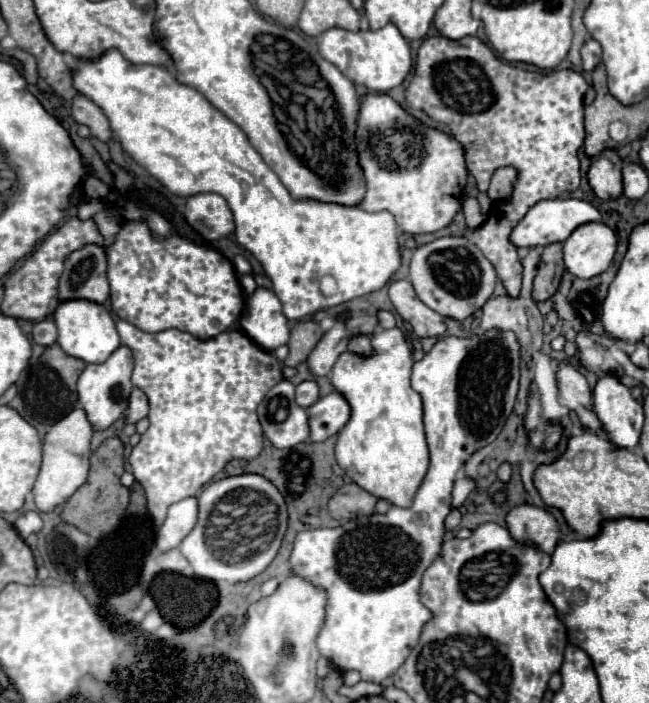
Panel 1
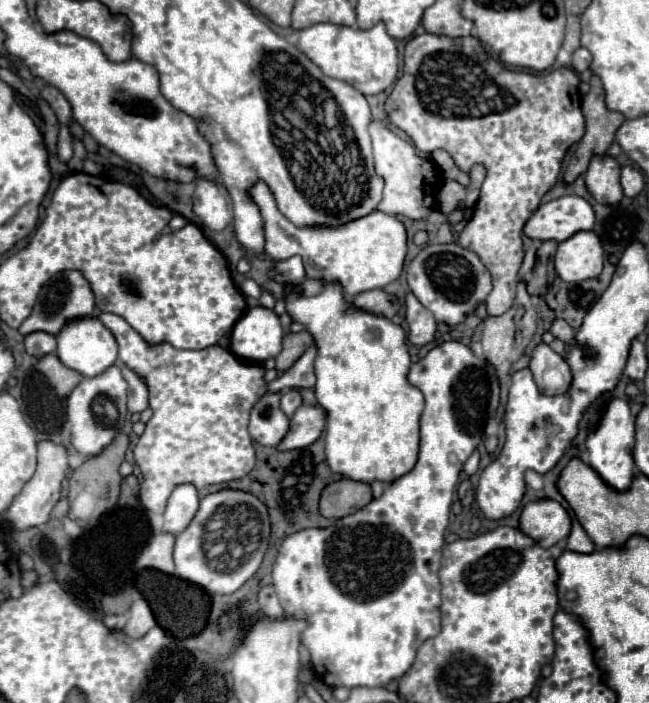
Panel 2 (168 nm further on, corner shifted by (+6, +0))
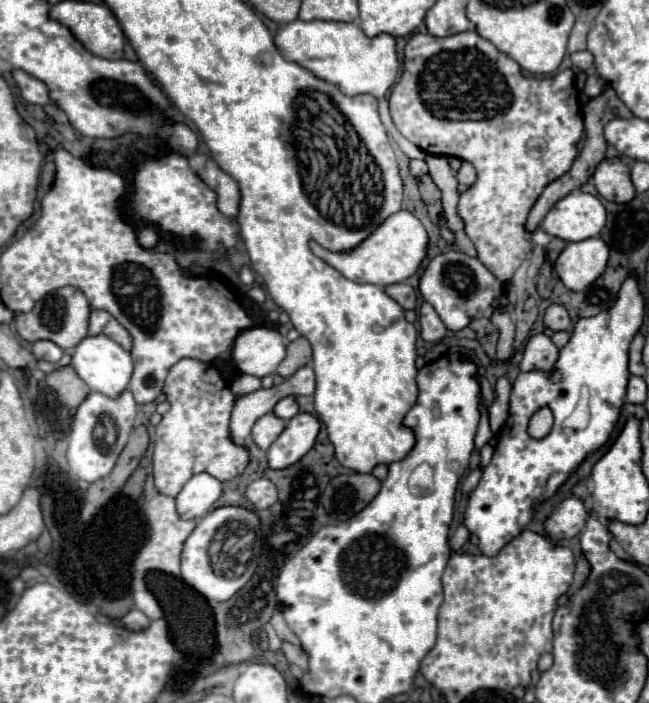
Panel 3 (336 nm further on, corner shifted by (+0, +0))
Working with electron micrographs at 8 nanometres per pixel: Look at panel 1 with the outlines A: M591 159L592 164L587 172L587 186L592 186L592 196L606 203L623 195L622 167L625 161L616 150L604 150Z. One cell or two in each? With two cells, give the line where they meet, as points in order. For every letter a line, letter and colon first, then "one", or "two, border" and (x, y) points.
A: one

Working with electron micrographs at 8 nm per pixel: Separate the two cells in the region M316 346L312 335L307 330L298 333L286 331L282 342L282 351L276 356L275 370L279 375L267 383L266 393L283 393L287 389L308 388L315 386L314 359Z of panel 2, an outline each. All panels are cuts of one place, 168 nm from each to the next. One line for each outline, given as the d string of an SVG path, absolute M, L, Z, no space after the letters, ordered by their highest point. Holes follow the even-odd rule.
M307 330L294 334L286 331L283 337L282 351L276 356L275 370L278 373L286 372L304 354L304 351L313 345L314 340Z
M315 345L309 346L289 370L279 373L277 378L267 383L266 393L278 394L287 389L304 391L302 388L308 388L308 391L311 391L316 382L314 372L316 351Z

